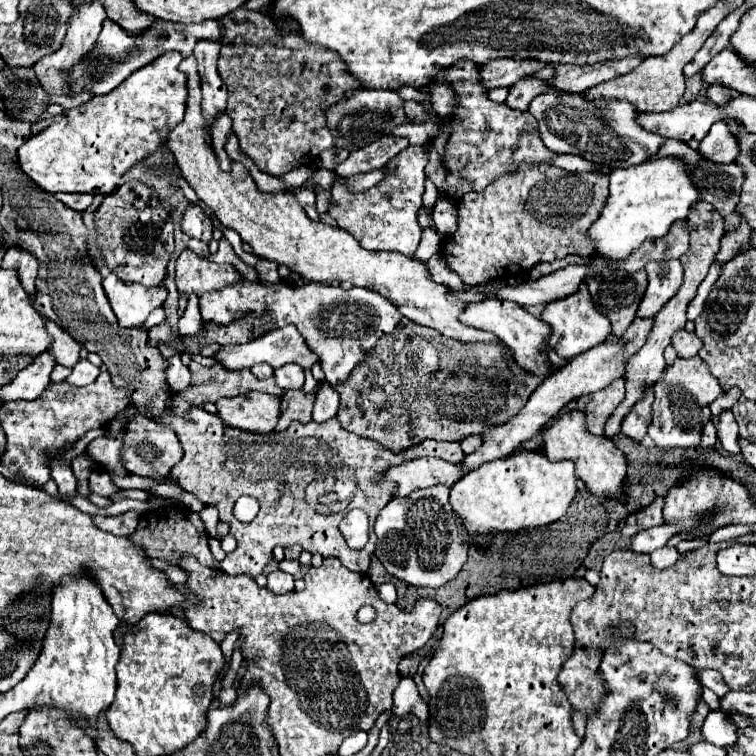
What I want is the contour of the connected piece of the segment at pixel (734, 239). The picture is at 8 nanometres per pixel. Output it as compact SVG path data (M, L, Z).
M742 220L738 232L728 232L728 234L722 238L722 248L720 248L718 256L716 256L716 260L720 260L720 262L728 262L728 260L734 256L734 252L738 252L740 246L744 246L744 244L748 242L748 238L750 238L748 222Z

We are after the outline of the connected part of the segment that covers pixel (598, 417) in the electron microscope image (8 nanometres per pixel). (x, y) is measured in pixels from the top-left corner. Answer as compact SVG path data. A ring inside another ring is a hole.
M618 378L610 386L598 390L594 394L588 394L584 398L568 402L564 408L570 410L570 412L574 412L574 410L584 412L588 432L594 434L594 436L600 436L602 428L604 428L604 422L608 420L608 414L612 414L612 410L622 400L624 400L624 380Z

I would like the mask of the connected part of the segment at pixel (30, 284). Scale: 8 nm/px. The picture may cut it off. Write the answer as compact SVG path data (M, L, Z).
M18 246L8 248L4 260L2 260L2 268L12 268L18 272L18 278L24 286L24 290L34 296L34 282L36 282L36 274L38 274L38 260L28 252L22 250Z

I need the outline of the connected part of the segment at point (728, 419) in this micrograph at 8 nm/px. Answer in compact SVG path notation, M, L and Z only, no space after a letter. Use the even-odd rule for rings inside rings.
M724 412L718 418L712 418L712 424L718 430L718 440L722 444L722 448L730 454L740 454L740 446L738 446L738 424L734 420L732 412Z

